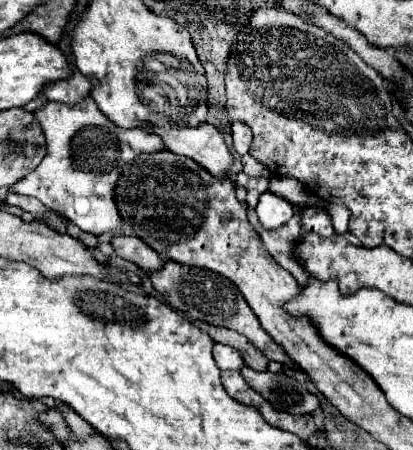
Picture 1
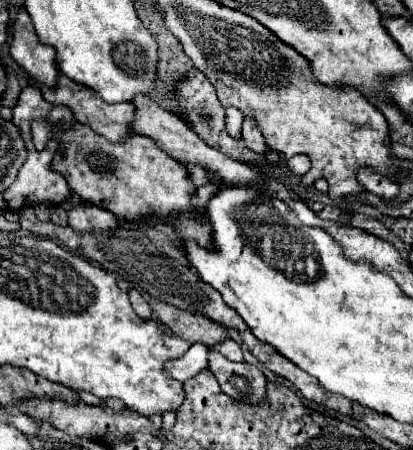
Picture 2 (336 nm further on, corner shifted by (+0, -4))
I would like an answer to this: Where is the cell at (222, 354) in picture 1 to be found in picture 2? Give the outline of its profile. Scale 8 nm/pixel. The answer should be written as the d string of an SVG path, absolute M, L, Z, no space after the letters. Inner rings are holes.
M195 342L181 358L171 360L165 364L169 376L173 376L179 382L185 382L193 376L197 376L197 372L209 368L209 348L201 342Z

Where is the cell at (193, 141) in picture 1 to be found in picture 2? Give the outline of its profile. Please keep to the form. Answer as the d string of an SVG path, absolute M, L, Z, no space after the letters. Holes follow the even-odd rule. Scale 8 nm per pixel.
M65 74L59 76L57 80L57 88L41 88L43 90L43 98L49 100L51 104L63 104L63 106L69 106L75 114L75 118L81 122L81 124L87 124L89 128L93 128L97 134L105 136L107 140L129 140L129 136L133 136L133 128L131 128L131 122L133 122L133 116L135 116L135 108L131 102L121 102L121 104L107 104L105 100L101 100L101 96L97 96L97 92L89 90L87 86L81 86L73 80L69 80Z

